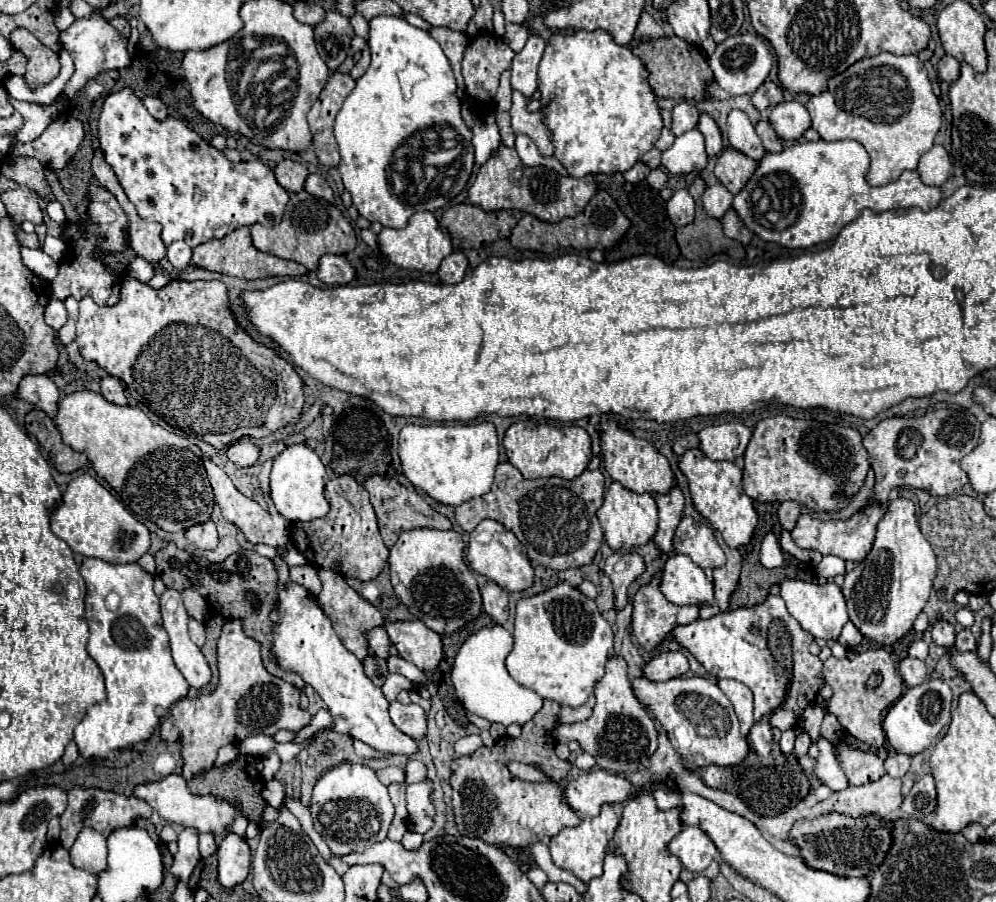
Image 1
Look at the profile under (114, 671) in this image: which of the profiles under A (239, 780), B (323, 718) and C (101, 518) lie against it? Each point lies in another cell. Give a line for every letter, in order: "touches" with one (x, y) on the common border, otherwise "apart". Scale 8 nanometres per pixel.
A: apart
B: apart
C: touches (108, 562)

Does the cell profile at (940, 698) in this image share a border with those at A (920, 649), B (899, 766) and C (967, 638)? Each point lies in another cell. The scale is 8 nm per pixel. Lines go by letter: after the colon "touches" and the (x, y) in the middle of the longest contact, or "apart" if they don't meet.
A: apart
B: touches (904, 753)
C: apart

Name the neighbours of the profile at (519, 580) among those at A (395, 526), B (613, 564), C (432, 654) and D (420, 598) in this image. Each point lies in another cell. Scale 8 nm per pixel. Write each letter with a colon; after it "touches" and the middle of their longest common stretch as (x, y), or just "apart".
A: apart
B: apart
C: apart
D: touches (468, 564)

